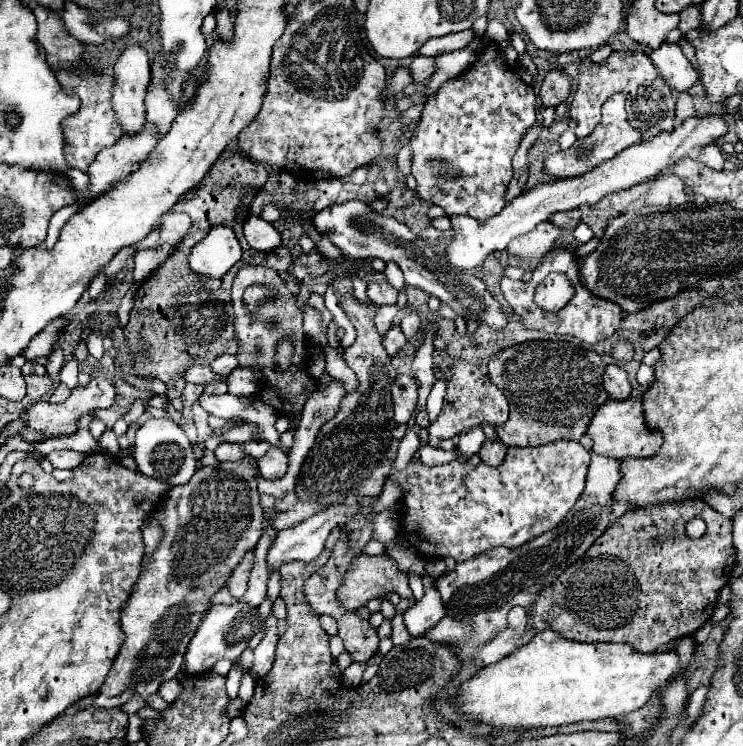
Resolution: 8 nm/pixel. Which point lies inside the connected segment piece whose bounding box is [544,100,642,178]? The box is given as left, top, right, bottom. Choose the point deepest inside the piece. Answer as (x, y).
(613, 133)

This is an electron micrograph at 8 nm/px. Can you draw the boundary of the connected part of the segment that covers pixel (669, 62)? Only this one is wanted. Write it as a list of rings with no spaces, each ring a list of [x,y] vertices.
[[[664,42],[660,48],[656,48],[650,54],[650,58],[660,70],[662,78],[678,92],[688,90],[698,80],[698,72],[690,64],[690,60],[684,56],[680,44]]]

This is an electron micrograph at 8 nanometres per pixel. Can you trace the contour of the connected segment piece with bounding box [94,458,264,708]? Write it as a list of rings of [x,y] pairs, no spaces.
[[[246,458],[242,462],[222,462],[218,468],[204,466],[196,470],[196,474],[190,478],[188,484],[174,486],[164,496],[154,518],[164,526],[166,534],[152,556],[150,570],[138,578],[134,592],[128,598],[126,608],[122,610],[120,624],[122,632],[126,634],[126,640],[122,642],[122,648],[114,658],[112,668],[98,690],[94,706],[104,706],[104,708],[120,706],[128,698],[132,698],[132,692],[140,696],[154,694],[162,682],[172,680],[180,672],[188,642],[192,640],[200,620],[204,618],[212,594],[226,584],[228,576],[232,574],[232,568],[236,568],[236,564],[244,558],[244,554],[252,550],[262,536],[264,518],[262,518],[262,506],[258,502],[260,494],[256,490],[254,474],[256,474],[256,462],[252,458]]]

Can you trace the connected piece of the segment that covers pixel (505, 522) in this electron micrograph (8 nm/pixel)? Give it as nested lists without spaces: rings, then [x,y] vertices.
[[[556,440],[540,448],[508,448],[504,462],[496,468],[490,468],[484,462],[470,466],[468,462],[458,460],[434,468],[426,468],[420,462],[408,464],[406,470],[392,472],[392,480],[404,490],[404,518],[400,518],[402,538],[416,546],[418,552],[426,558],[452,556],[458,562],[476,558],[496,546],[518,548],[552,530],[574,506],[576,498],[584,490],[588,464],[590,452],[584,450],[578,442],[570,440]]]

